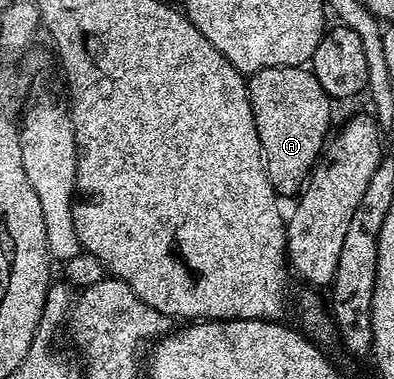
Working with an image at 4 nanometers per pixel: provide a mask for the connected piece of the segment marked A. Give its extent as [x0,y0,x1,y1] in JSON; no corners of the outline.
[247,67,333,197]

